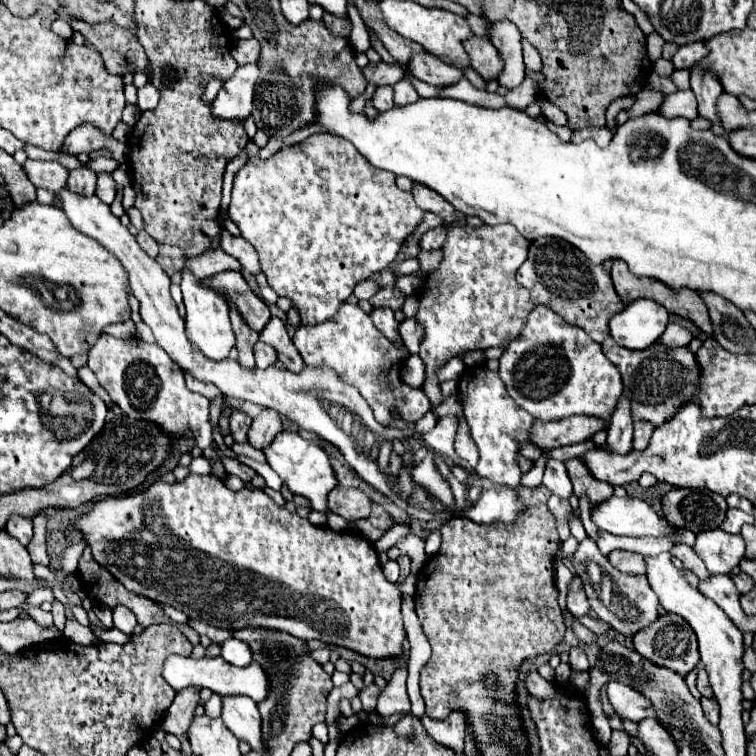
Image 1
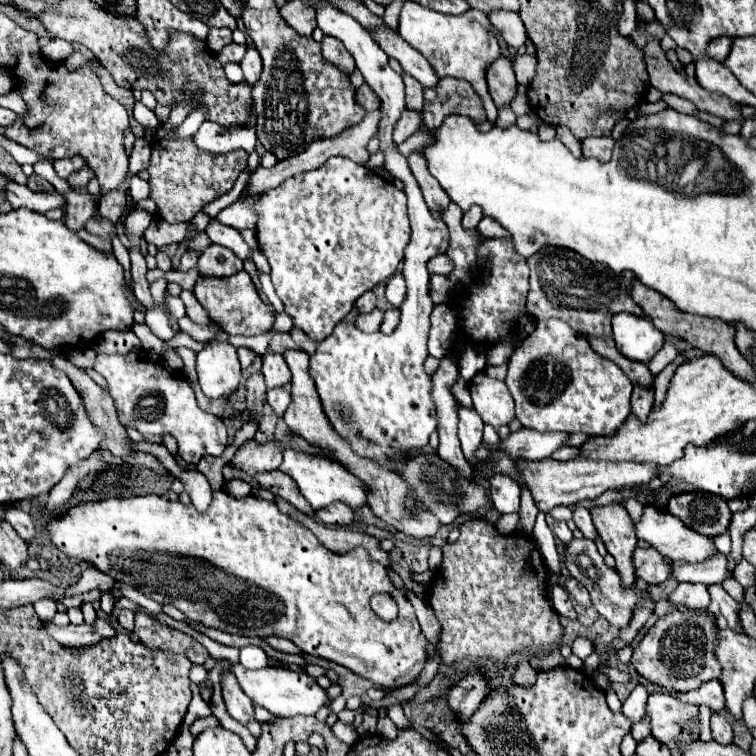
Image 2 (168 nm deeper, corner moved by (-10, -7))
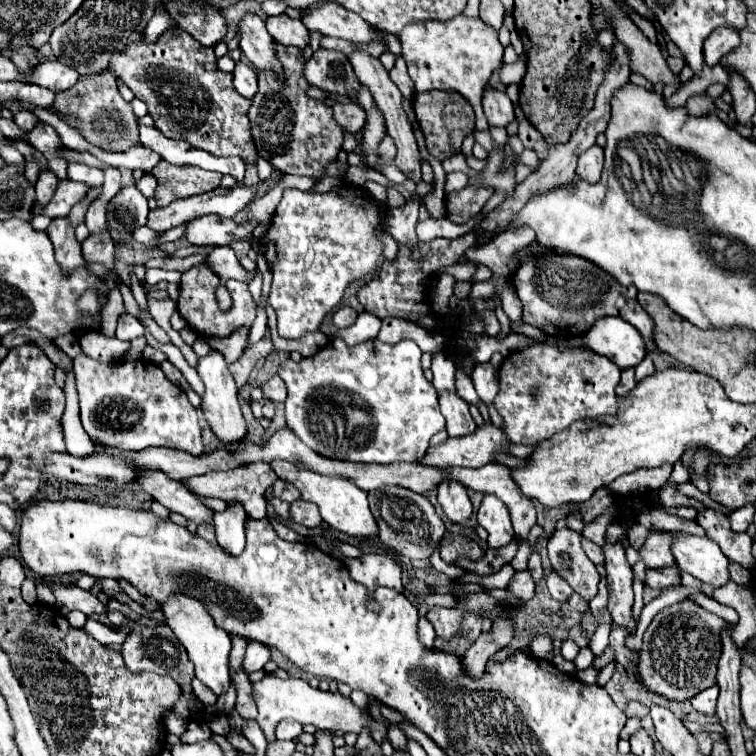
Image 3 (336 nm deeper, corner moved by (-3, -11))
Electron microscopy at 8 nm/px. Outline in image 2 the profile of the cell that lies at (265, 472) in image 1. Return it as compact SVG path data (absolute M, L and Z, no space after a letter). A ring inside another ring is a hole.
M146 349L98 355L94 369L108 381L110 397L114 399L118 419L124 427L138 429L144 435L172 435L178 441L178 453L194 465L206 455L220 457L224 453L228 445L224 421L198 407L186 377L172 369L160 355Z

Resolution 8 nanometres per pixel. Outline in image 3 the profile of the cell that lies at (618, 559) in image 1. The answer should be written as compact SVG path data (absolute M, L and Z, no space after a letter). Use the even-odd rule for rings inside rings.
M651 531L649 533L647 541L639 549L641 561L645 561L647 569L675 565L675 559L671 553L673 535L675 535L675 531Z

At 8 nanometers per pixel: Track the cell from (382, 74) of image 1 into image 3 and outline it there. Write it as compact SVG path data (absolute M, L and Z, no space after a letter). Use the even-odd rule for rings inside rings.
M335 103L333 105L333 119L343 131L357 133L365 125L365 111L357 103Z

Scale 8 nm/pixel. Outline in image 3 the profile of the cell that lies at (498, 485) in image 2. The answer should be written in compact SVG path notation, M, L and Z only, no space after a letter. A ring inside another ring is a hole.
M485 495L477 513L477 521L489 533L487 537L489 547L503 547L515 539L509 511L505 503L495 495Z

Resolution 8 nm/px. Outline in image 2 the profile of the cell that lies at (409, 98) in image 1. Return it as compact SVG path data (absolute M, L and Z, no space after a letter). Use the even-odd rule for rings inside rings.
M404 109L396 127L394 127L394 141L396 143L402 143L404 139L408 139L410 135L414 135L416 131L420 131L420 125L422 125L422 117L420 117L420 111L414 111L414 109Z

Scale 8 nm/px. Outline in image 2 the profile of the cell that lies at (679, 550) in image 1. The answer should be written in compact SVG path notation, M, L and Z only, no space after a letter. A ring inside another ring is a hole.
M720 583L716 585L708 585L708 593L712 597L708 609L716 615L718 619L718 627L724 629L724 627L730 627L734 631L742 631L740 627L740 621L738 621L738 611L740 611L740 603L736 603L724 589Z

